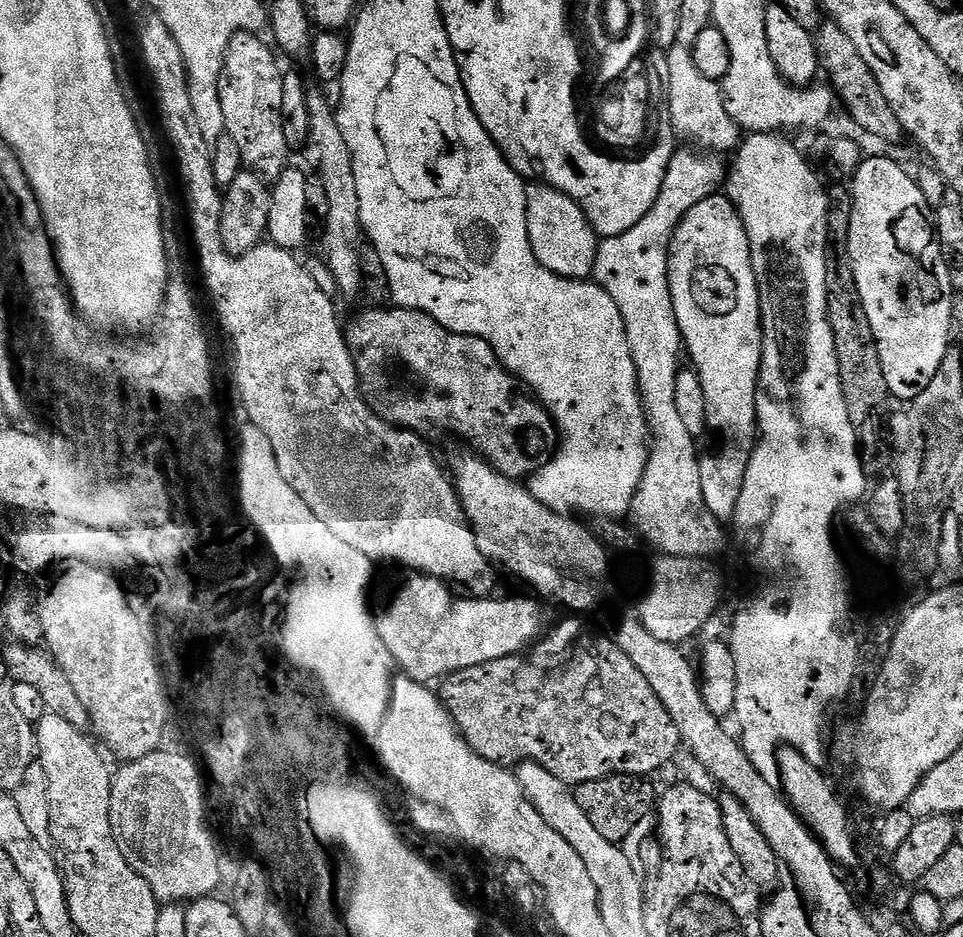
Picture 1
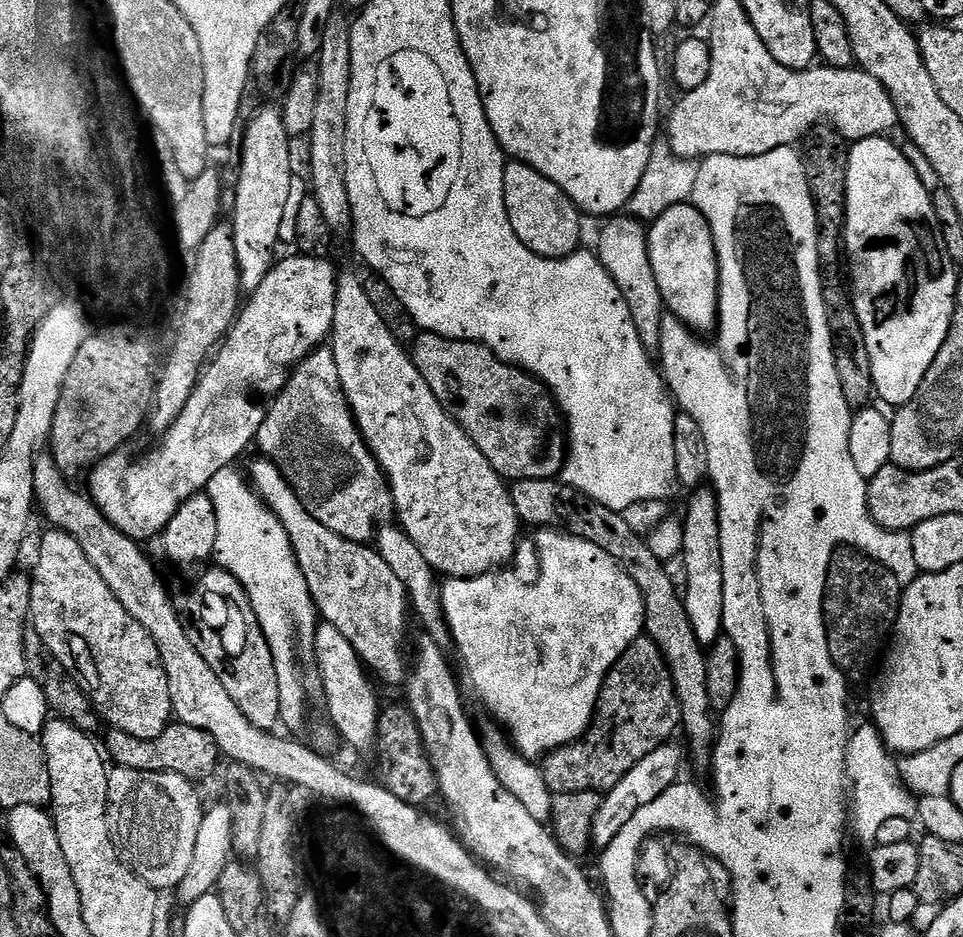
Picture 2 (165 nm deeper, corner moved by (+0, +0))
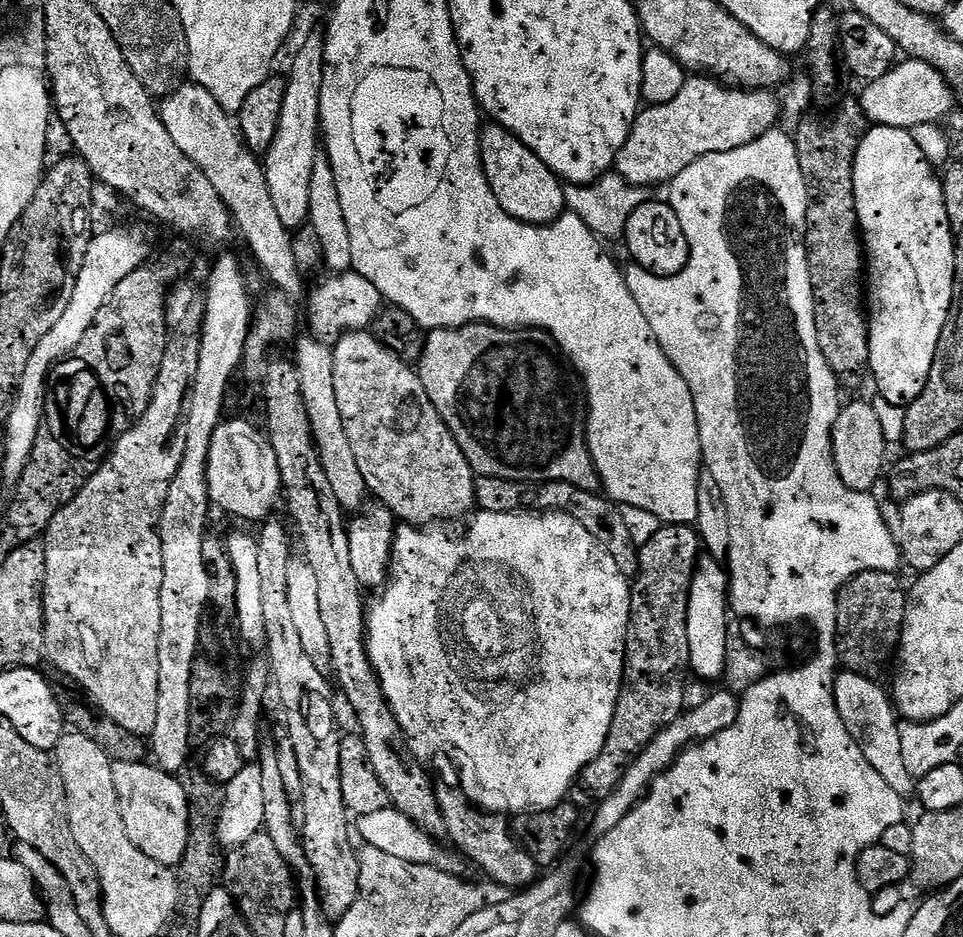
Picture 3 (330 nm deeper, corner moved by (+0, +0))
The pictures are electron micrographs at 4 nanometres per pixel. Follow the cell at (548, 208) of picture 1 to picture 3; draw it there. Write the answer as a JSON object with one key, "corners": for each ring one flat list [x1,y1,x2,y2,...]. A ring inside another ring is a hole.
{"corners":[[495,122,489,123,480,133,480,157,484,163,484,173,490,182,490,190,494,198,498,198,498,206,506,210,516,220,523,224,552,224,564,215,565,185,559,176,553,174,514,134,510,134]]}

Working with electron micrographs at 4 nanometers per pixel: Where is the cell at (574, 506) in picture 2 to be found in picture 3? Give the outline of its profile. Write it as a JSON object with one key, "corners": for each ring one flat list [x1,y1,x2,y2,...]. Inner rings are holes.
{"corners":[[481,476,476,481,476,502,481,512,506,514,507,512,527,512,539,509,540,512,565,512,570,518,578,518,594,538,610,555,614,562,626,574,635,574,640,571,640,554,633,538,630,536,629,527,625,525,619,507,607,495,600,492,587,492,578,490,578,486,570,486,570,482,547,481,539,487,526,484,518,480,503,480]]}

